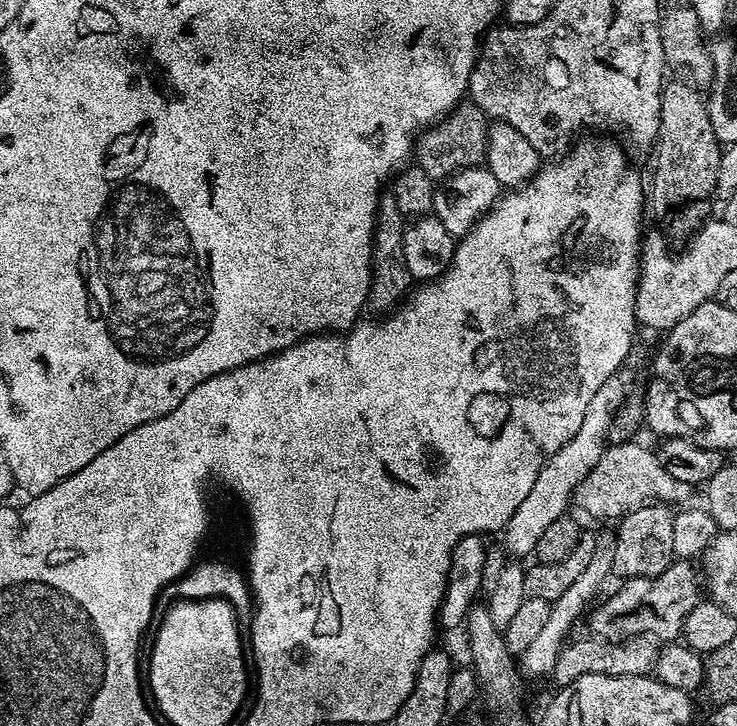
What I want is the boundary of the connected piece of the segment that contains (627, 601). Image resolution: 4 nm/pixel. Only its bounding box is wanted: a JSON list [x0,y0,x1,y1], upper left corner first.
[586,559,702,642]

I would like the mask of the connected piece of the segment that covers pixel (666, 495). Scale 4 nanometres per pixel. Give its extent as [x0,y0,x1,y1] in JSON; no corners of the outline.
[574,442,690,520]

